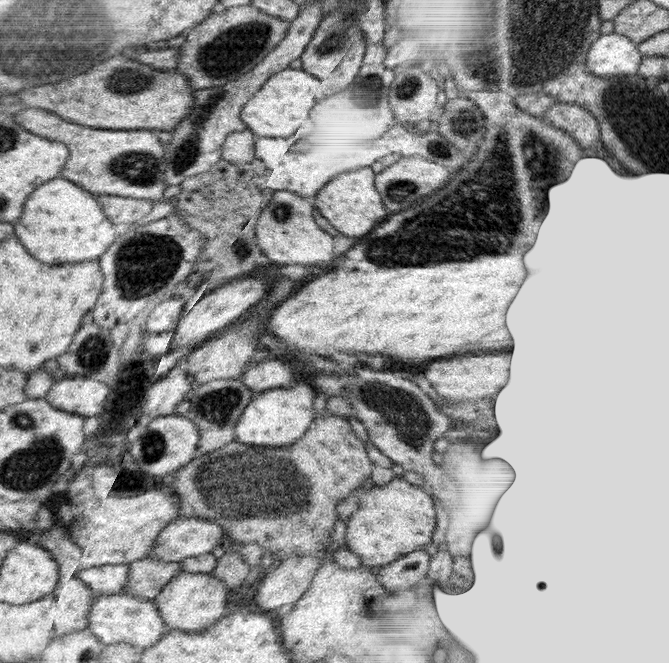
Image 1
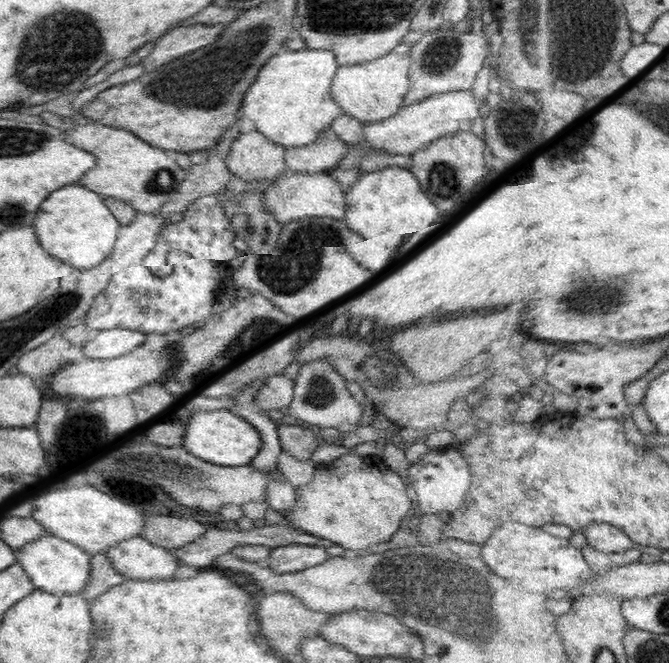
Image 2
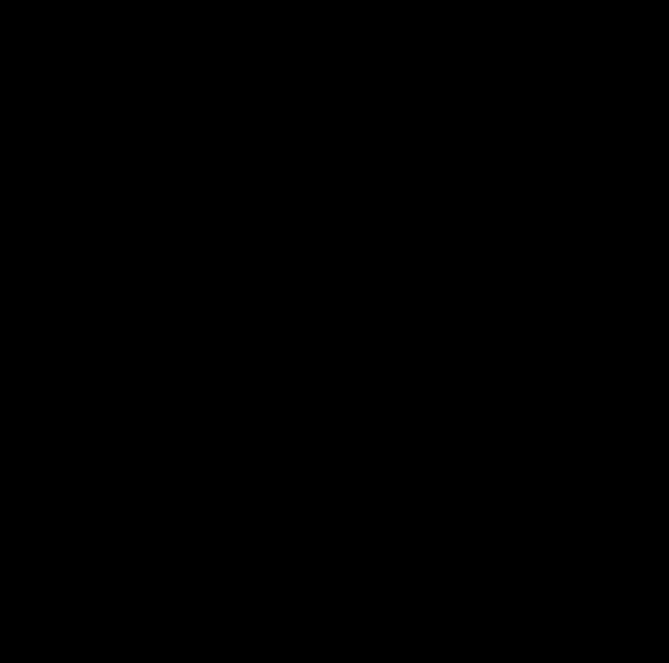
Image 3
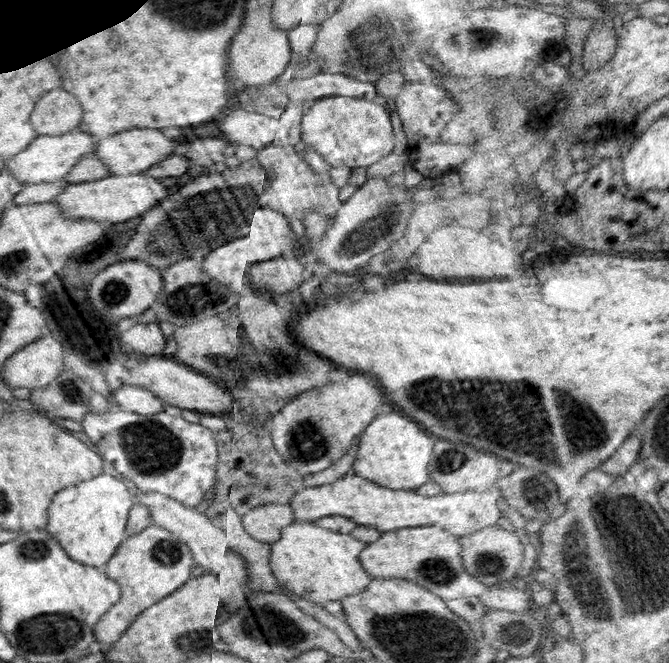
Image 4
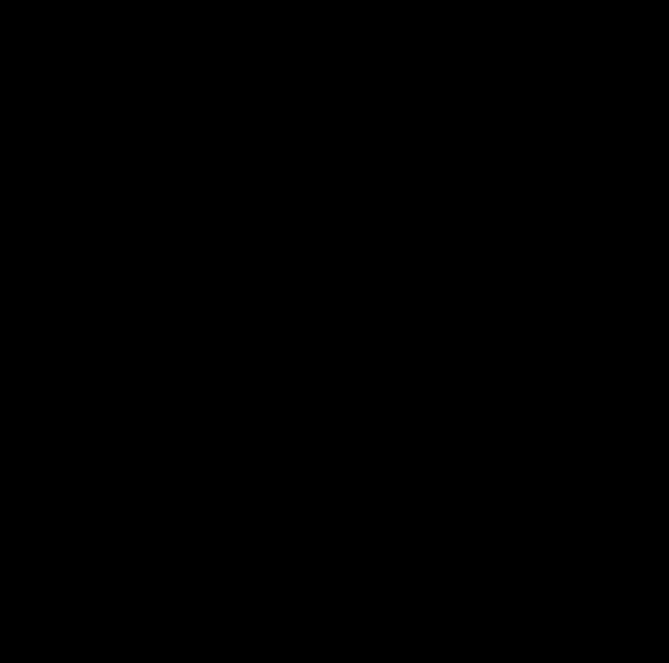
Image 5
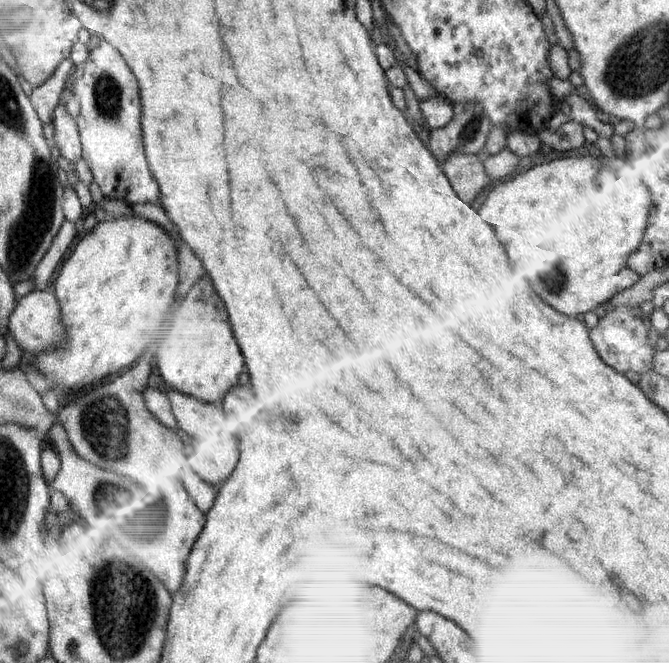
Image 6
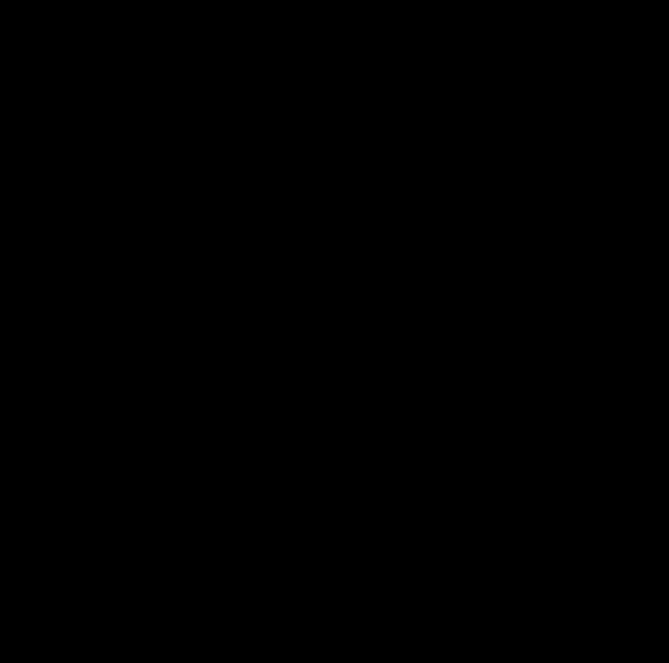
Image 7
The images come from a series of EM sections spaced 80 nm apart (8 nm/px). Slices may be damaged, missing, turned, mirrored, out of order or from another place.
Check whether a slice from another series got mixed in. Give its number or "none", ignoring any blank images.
6

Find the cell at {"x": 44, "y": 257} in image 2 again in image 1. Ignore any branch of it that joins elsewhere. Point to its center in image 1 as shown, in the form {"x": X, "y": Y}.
{"x": 17, "y": 312}

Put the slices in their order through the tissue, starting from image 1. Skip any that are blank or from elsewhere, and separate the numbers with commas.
1, 4, 2

